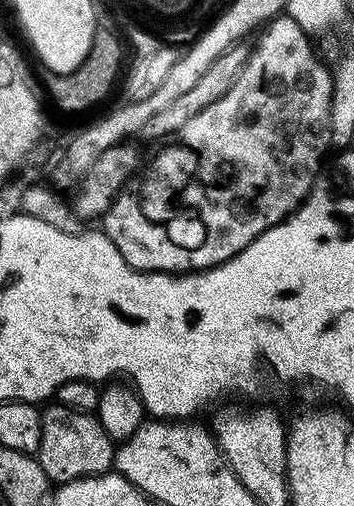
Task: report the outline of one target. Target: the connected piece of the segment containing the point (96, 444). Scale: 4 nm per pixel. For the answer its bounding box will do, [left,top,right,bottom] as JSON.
[36,401,116,485]

